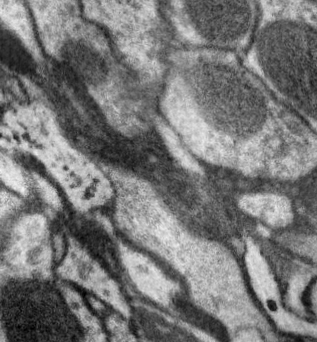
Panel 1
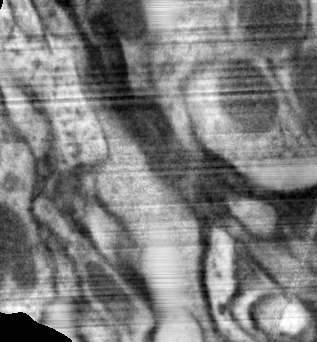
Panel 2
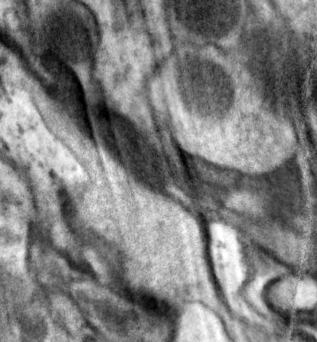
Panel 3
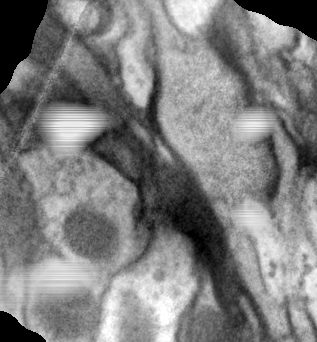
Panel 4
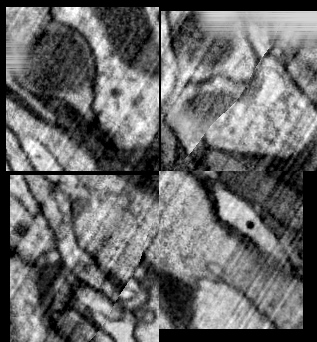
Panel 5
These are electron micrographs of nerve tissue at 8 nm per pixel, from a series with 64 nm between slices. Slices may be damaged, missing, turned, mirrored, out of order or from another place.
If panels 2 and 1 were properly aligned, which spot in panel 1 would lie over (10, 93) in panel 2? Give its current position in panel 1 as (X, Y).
(6, 174)

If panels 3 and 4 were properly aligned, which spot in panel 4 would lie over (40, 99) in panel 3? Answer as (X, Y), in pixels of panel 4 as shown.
(256, 287)

